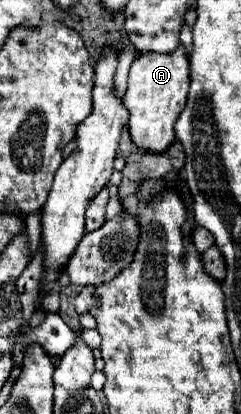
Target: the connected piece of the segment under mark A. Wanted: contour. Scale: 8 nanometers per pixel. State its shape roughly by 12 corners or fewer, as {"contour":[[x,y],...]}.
{"contour":[[189,58],[133,60],[123,104],[137,148],[161,154],[189,90]]}

